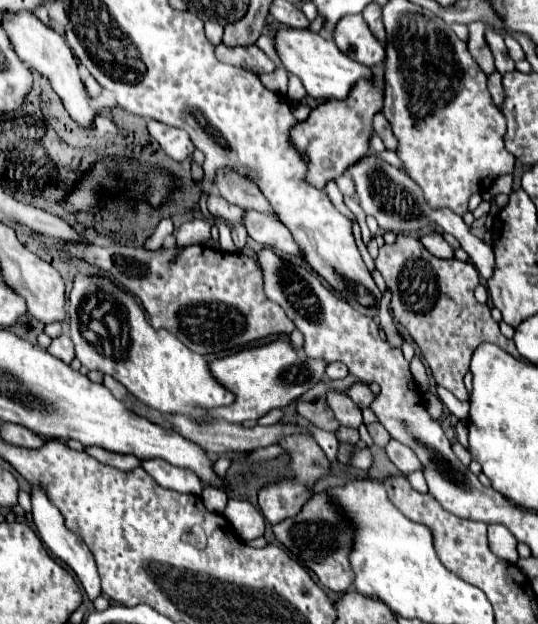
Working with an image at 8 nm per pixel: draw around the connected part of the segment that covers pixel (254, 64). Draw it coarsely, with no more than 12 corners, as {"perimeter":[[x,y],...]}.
{"perimeter":[[256,45],[216,47],[224,63],[260,73],[276,65]]}

